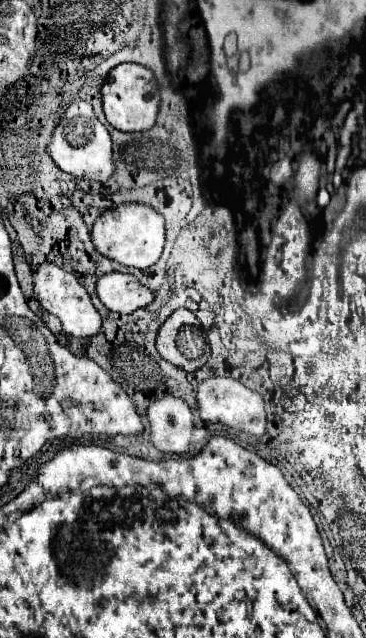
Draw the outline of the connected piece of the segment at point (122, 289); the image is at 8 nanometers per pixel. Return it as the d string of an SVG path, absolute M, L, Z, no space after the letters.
M116 271L102 275L96 281L96 293L106 309L126 315L146 307L154 299L154 293L146 289L134 275Z

